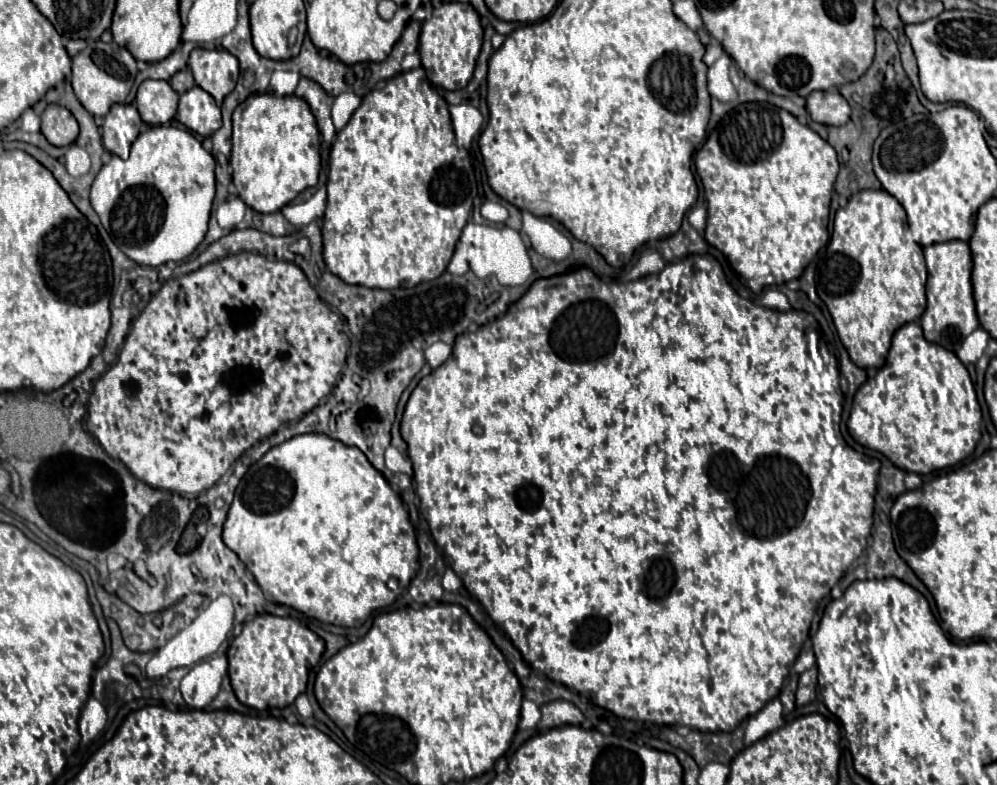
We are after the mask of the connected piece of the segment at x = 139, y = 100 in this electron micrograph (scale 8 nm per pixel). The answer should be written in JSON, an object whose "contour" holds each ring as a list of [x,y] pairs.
{"contour":[[[145,80],[135,98],[141,120],[147,124],[167,124],[177,112],[179,94],[165,80]]]}

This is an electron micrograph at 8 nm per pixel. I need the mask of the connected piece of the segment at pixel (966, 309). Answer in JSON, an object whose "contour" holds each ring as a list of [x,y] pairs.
{"contour":[[[951,240],[941,244],[931,244],[925,250],[927,262],[927,310],[921,316],[921,328],[929,342],[955,352],[961,342],[979,328],[975,314],[973,288],[971,288],[971,250],[963,240]]]}

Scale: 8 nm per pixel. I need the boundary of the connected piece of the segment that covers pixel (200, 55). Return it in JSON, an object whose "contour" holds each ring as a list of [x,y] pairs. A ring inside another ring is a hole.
{"contour":[[[195,48],[189,56],[189,68],[197,86],[209,92],[217,104],[235,88],[233,72],[237,72],[239,62],[227,50],[205,50]]]}

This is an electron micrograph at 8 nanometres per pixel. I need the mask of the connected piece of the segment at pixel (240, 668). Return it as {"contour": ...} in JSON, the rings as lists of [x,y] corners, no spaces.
{"contour":[[[273,614],[255,616],[255,620],[243,624],[243,632],[227,650],[229,678],[237,700],[257,710],[293,704],[293,700],[305,692],[309,672],[319,664],[323,650],[323,640],[293,618],[279,618]]]}

